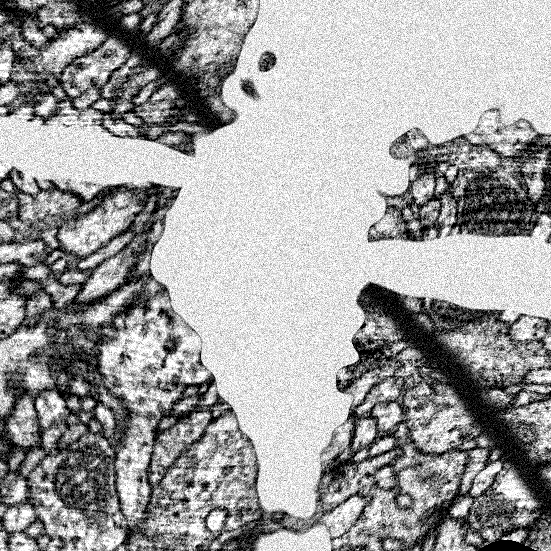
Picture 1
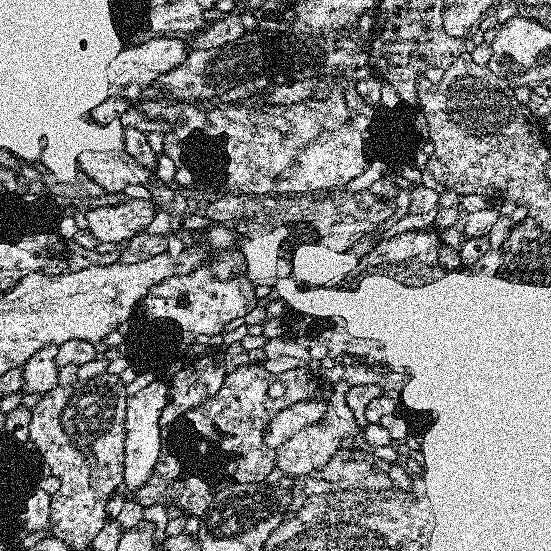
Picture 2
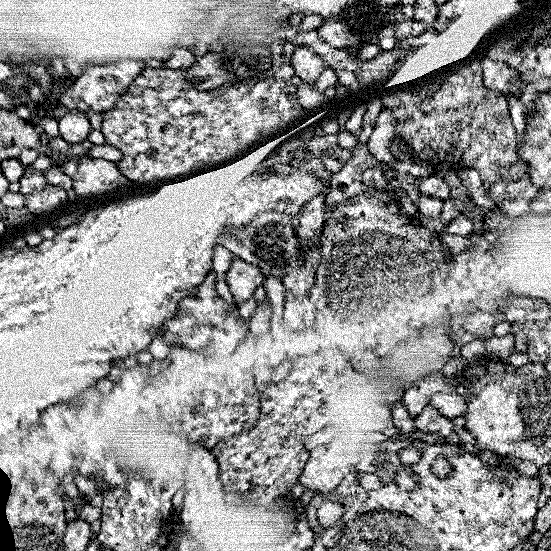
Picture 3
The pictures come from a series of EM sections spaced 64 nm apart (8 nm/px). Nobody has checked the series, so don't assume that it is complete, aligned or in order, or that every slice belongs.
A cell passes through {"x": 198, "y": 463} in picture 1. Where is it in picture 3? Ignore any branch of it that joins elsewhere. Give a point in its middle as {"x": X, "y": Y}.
{"x": 266, "y": 463}

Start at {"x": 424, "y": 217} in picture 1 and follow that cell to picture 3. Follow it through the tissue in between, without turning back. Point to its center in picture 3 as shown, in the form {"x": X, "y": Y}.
{"x": 429, "y": 207}

